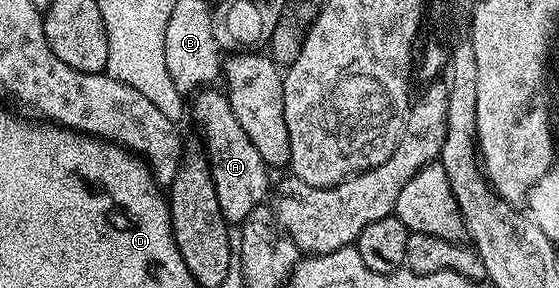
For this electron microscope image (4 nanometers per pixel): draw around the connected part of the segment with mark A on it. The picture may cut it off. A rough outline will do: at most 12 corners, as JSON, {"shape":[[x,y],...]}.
{"shape":[[200,89],[217,205],[238,225],[268,198],[269,168],[222,90]]}

